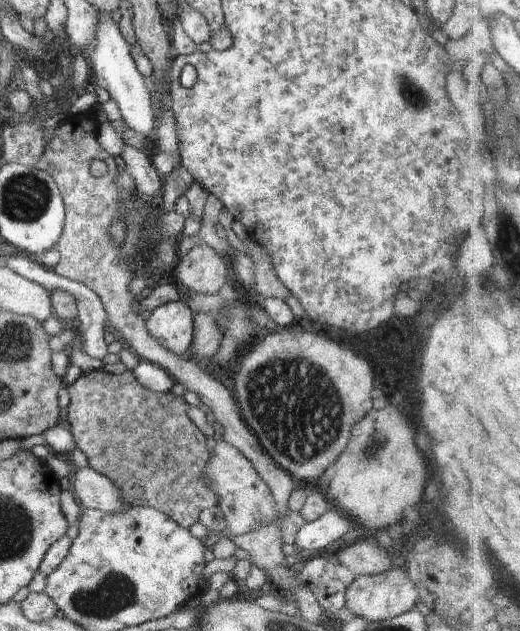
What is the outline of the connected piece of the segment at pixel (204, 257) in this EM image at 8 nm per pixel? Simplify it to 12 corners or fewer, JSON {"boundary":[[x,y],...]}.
{"boundary":[[204,244],[181,257],[180,288],[218,294],[231,281],[226,259]]}

